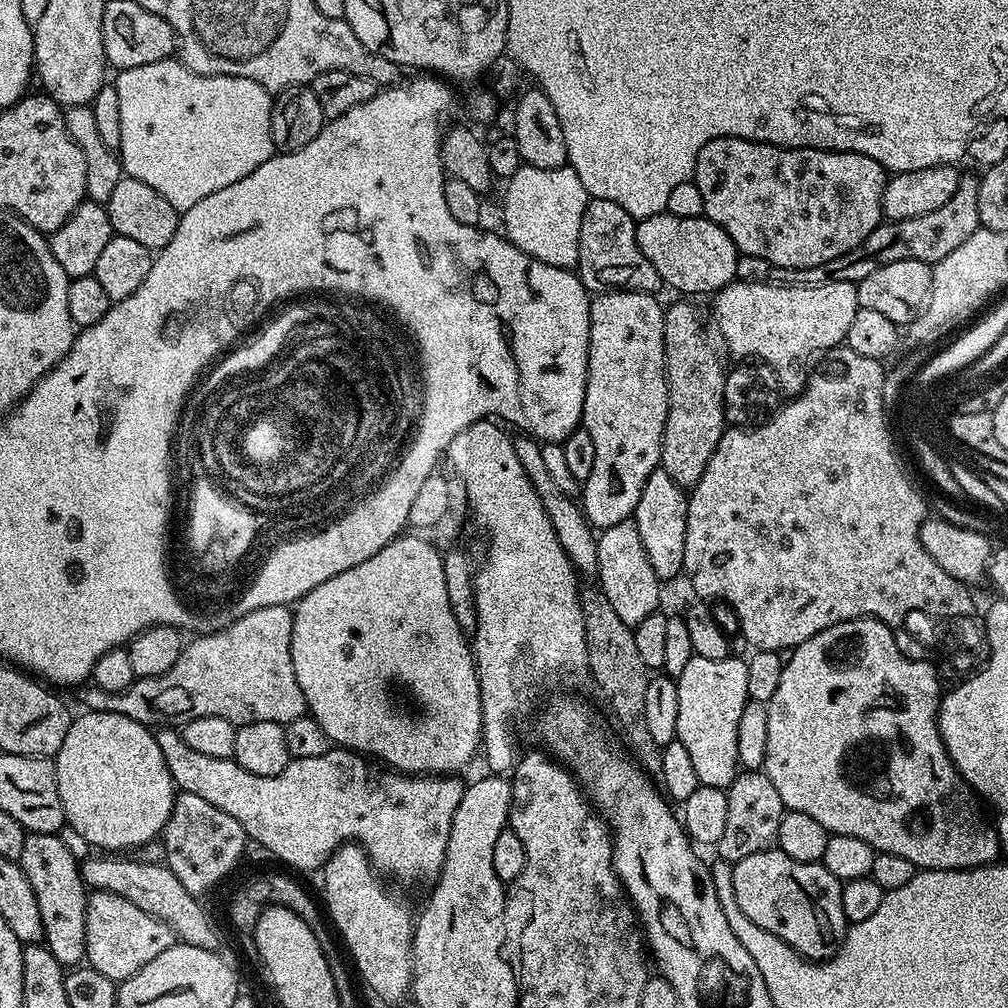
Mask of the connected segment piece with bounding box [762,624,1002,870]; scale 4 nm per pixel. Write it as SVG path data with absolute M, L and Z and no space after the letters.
M836 624L830 626L826 630L822 630L818 634L814 634L814 638L810 638L806 642L802 642L796 648L791 649L790 655L787 657L784 669L782 670L782 679L778 682L778 690L774 690L774 698L768 701L768 721L766 722L766 758L764 759L763 772L770 778L770 782L774 782L774 790L778 790L778 798L782 798L785 809L789 812L801 812L802 814L810 814L810 818L814 818L817 822L822 822L822 826L833 836L849 836L850 838L862 838L862 842L866 842L871 848L876 849L877 852L885 852L886 854L898 854L901 858L910 858L910 862L916 864L917 869L923 870L925 868L933 868L934 870L958 870L959 868L977 868L983 864L995 864L1001 859L1002 849L1000 846L1000 836L996 833L995 827L991 823L988 824L984 821L984 816L980 813L980 808L976 805L977 797L974 795L971 788L964 780L964 777L956 771L955 764L952 763L952 759L948 757L948 751L946 746L942 742L940 737L940 730L936 726L936 713L938 711L937 704L904 704L904 710L902 706L898 708L892 708L892 710L886 710L890 706L890 702L876 702L880 696L878 688L874 690L872 686L872 680L868 680L868 676L872 676L872 672L862 672L862 664L854 664L854 654L860 650L860 638L858 634L838 634L838 638L832 640L832 634L836 636Z

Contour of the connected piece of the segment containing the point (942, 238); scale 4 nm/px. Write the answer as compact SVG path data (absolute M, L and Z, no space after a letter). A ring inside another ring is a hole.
M961 175L958 190L954 190L954 198L950 198L950 202L945 202L943 206L938 206L938 210L930 210L930 214L918 214L918 218L882 222L864 239L862 244L854 246L854 250L830 262L822 262L822 266L783 268L766 262L766 258L737 255L736 280L763 284L797 284L798 286L822 286L830 282L857 284L862 278L866 278L870 265L899 260L917 260L930 265L937 264L957 246L962 246L962 242L966 242L966 238L970 238L970 234L974 234L982 226L978 218L979 185L979 175Z

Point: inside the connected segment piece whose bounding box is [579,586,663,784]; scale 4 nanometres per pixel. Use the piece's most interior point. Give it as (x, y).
(613, 656)

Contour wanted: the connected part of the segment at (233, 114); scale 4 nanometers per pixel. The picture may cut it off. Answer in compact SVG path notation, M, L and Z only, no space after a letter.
M179 59L150 62L150 66L134 66L115 73L118 94L118 118L122 122L122 138L118 155L123 171L146 182L150 190L158 190L174 210L183 213L234 182L242 182L246 174L254 174L262 162L274 155L270 134L273 93L250 78L203 76L189 70Z

